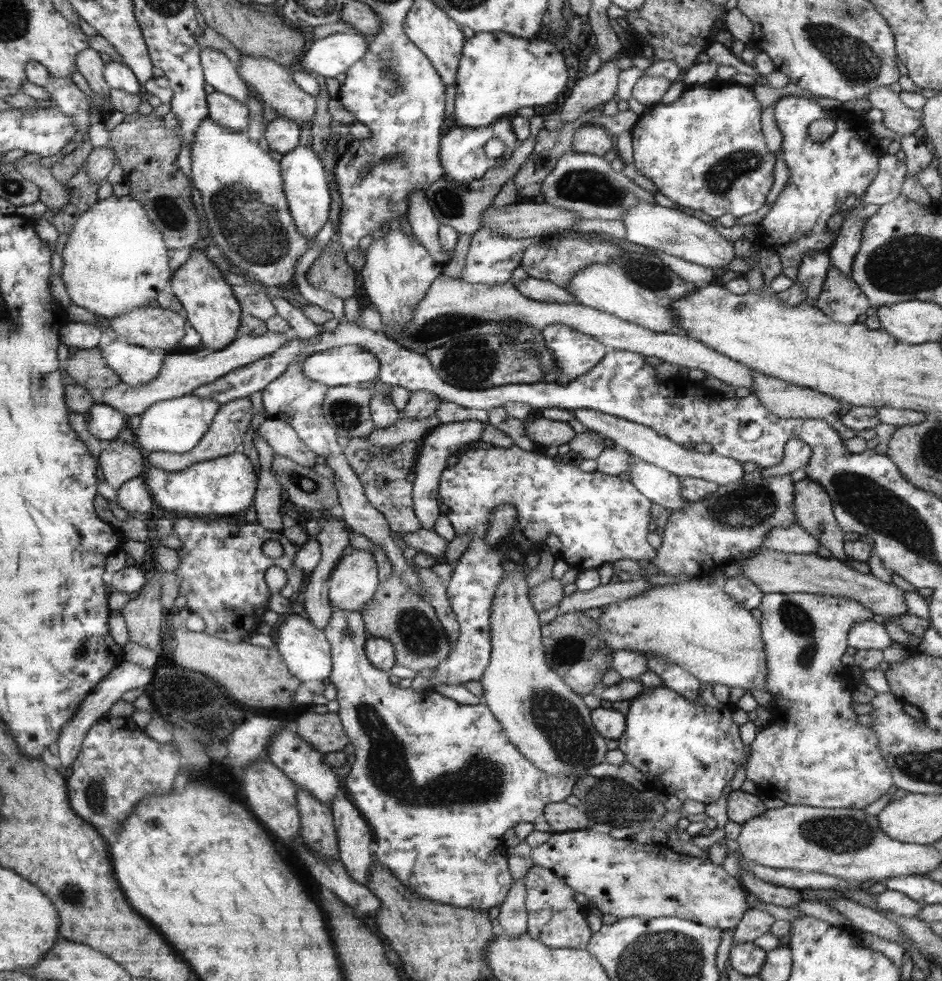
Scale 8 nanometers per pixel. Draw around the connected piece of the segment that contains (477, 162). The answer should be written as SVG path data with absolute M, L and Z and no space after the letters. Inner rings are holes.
M506 119L505 121L495 122L493 125L486 125L479 128L461 127L454 125L445 137L441 138L441 162L445 168L448 180L471 183L474 180L482 181L485 175L494 167L502 166L510 161L514 150L521 146L517 140L516 131L513 129L513 123ZM498 138L502 140L506 151L500 158L488 158L485 154L485 145L490 139Z

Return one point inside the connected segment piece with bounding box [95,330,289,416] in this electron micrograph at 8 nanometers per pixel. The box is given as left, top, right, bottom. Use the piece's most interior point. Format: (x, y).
(182, 372)

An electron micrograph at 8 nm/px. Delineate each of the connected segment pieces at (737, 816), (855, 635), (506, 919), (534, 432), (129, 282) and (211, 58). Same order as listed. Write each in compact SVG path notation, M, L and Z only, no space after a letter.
M742 789L730 790L727 796L727 815L729 820L741 826L753 818L760 817L767 808L762 803L759 794L751 794Z
M872 618L854 622L847 638L847 646L856 650L884 650L894 644L883 624L878 624Z
M524 878L515 880L513 888L509 890L508 897L500 905L500 912L497 917L499 924L497 933L513 937L527 932L526 893Z
M544 417L525 422L527 435L538 445L544 447L560 446L569 443L576 436L574 428L567 422L557 422Z
M130 196L101 199L81 216L62 250L62 280L72 304L111 318L156 300L172 272L164 235L154 226L145 206Z
M209 46L201 47L201 63L205 69L206 82L211 84L216 91L230 95L237 99L238 102L248 102L249 96L254 95L245 80L238 74L237 66L230 61L230 58L217 48L210 48Z

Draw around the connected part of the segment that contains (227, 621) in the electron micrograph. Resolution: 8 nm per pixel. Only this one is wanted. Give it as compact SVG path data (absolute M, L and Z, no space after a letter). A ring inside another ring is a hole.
M181 516L173 520L173 532L176 533L183 545L176 550L180 556L180 565L175 570L181 578L180 595L186 596L187 606L190 608L190 614L194 614L204 619L206 634L213 635L216 638L225 639L227 642L242 642L242 638L250 636L256 632L256 624L260 622L262 614L268 610L268 598L270 598L270 588L264 582L264 574L270 566L279 566L287 574L287 582L280 590L280 594L286 598L294 596L300 592L304 580L304 570L298 567L294 560L296 554L300 552L301 546L292 543L282 532L266 530L257 522L248 523L242 521L242 527L239 533L232 533L232 525L235 522L226 522L226 520L214 520L206 522L194 516ZM266 540L278 540L283 548L283 555L277 558L271 558L262 551L262 546Z

